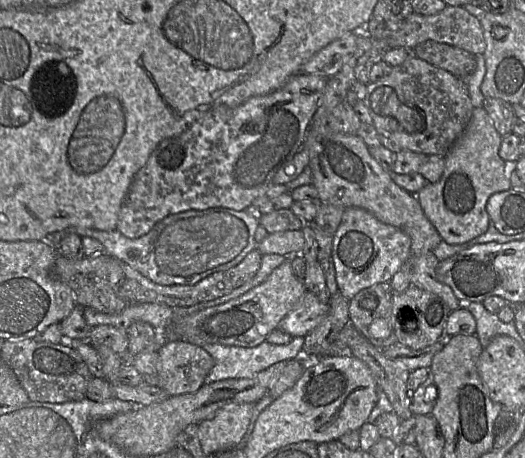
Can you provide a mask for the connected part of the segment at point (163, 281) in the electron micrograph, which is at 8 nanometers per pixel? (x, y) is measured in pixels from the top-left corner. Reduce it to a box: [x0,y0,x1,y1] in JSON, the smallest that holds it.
[68,207,259,285]

